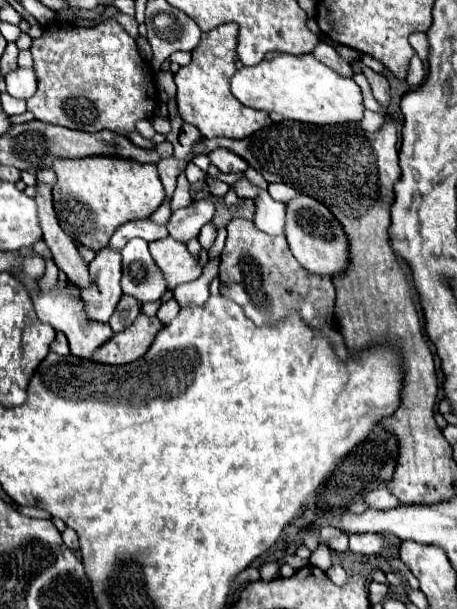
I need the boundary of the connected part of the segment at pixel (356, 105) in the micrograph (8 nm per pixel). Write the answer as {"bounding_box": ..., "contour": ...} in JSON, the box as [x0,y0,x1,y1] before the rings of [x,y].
{"bounding_box":[230,54,364,124],"contour":[[[278,54],[272,60],[264,60],[256,66],[240,68],[232,80],[230,88],[236,100],[244,106],[264,112],[276,112],[286,120],[298,120],[308,124],[340,124],[362,120],[364,104],[362,92],[352,78],[338,76],[332,68],[316,60],[312,54],[292,56]]]}

